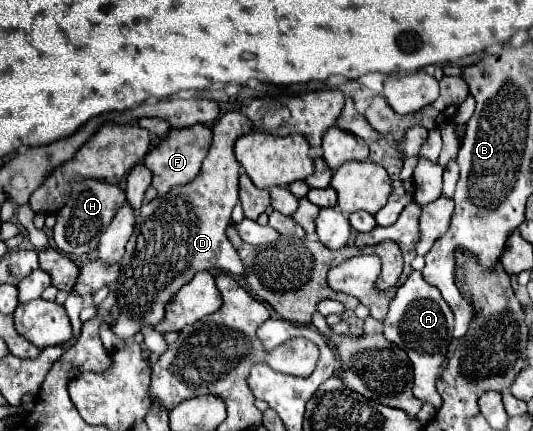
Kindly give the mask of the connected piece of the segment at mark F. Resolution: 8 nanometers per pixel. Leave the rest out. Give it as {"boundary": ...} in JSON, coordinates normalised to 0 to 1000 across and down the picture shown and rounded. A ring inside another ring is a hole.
{"boundary":[[[362,290],[347,299],[321,299],[317,313],[272,364],[272,383],[280,383],[287,401],[287,434],[298,443],[298,452],[310,452],[321,434],[355,425],[377,392],[377,374],[388,360],[388,346],[396,336],[396,299],[385,290]]]}

